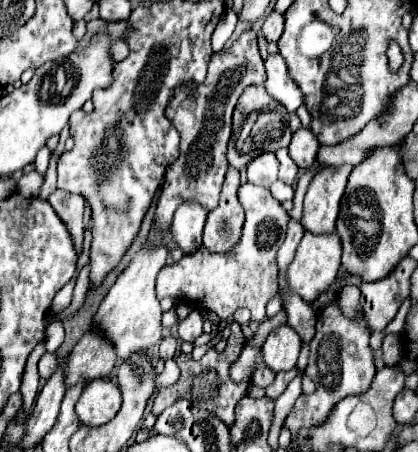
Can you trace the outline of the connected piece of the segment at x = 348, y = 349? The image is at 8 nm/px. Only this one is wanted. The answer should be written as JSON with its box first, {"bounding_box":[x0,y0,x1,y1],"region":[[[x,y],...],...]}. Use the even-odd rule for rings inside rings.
{"bounding_box":[286,300,376,436],"region":[[[334,300],[318,314],[316,336],[310,342],[310,358],[304,370],[316,384],[316,390],[314,394],[300,394],[294,408],[290,410],[286,426],[292,430],[292,436],[296,436],[298,428],[312,428],[320,424],[340,398],[368,390],[376,374],[374,350],[370,348],[370,334],[372,330],[368,328],[368,320],[364,320],[362,308],[358,308],[358,314],[350,318],[342,314],[338,300]]]}

